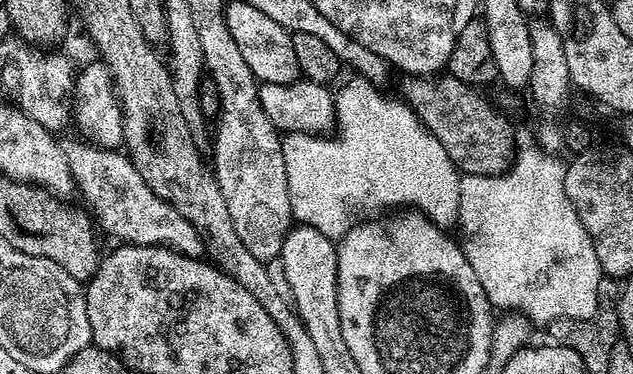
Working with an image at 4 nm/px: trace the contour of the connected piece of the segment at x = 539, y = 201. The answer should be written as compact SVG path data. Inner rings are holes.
M538 146L519 147L512 166L499 176L463 175L456 221L456 228L462 231L462 253L468 258L472 270L476 270L476 278L480 278L491 305L498 310L520 312L541 326L560 318L594 318L598 313L597 283L604 277L596 258L596 246L564 190L566 164L556 157Z

